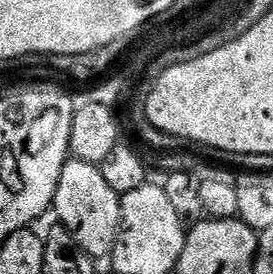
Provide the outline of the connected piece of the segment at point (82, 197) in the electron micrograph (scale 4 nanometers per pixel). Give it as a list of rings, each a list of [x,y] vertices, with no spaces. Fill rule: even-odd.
[[[71,158],[61,170],[61,178],[57,182],[53,212],[59,215],[58,223],[68,228],[73,238],[77,238],[77,246],[81,246],[85,254],[107,258],[115,249],[119,221],[123,218],[120,199],[120,193],[115,192],[109,182],[105,182],[105,174],[100,165]]]

